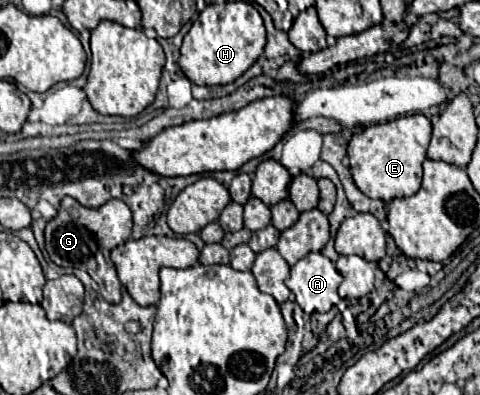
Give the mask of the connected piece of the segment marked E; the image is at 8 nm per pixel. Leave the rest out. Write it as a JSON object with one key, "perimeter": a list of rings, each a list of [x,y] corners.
{"perimeter":[[[409,114],[385,124],[367,126],[363,132],[353,134],[349,140],[347,156],[351,160],[351,174],[357,188],[369,196],[389,204],[395,198],[413,196],[421,188],[423,160],[431,140],[431,122],[423,114]]]}

